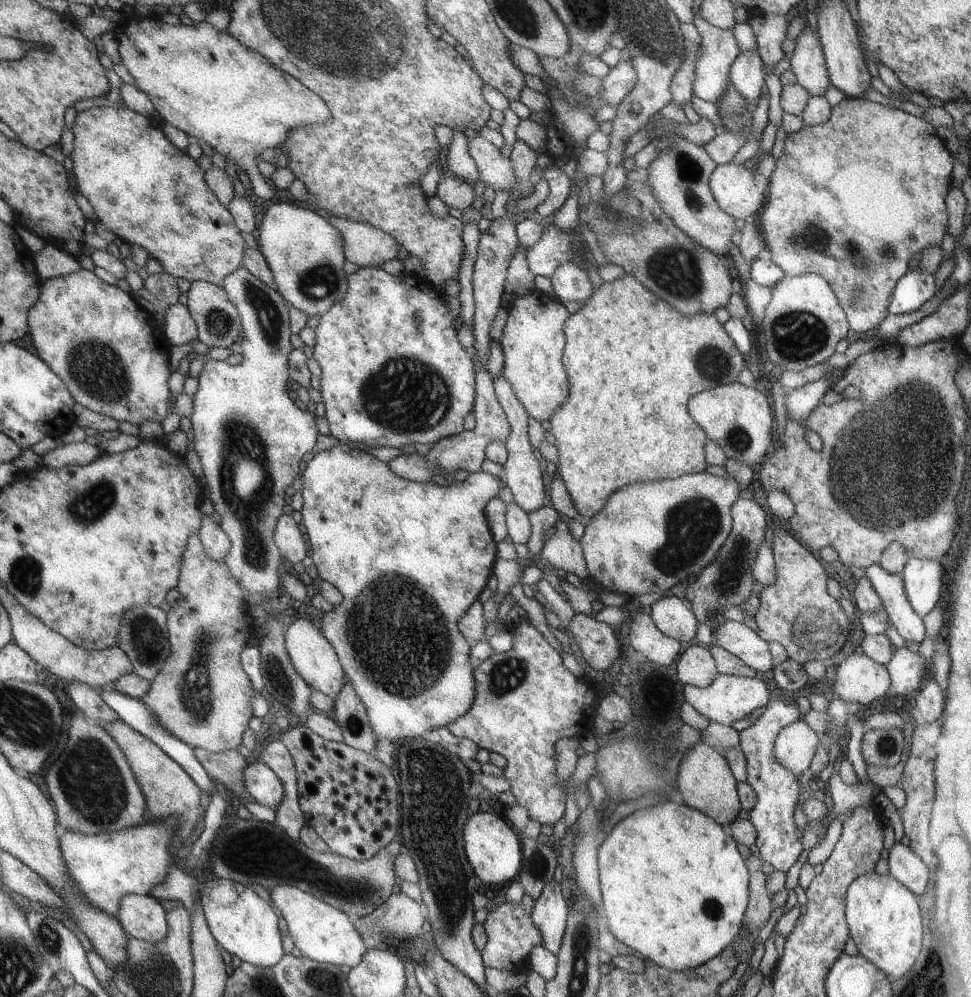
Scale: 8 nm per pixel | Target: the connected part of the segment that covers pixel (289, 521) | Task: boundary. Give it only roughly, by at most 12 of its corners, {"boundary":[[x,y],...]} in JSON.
{"boundary":[[290,514],[275,527],[277,544],[294,565],[310,556],[301,524]]}

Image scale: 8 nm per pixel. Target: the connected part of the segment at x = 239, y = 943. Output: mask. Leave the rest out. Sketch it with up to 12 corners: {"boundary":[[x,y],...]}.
{"boundary":[[202,885],[209,928],[226,952],[281,963],[278,914],[252,886]]}

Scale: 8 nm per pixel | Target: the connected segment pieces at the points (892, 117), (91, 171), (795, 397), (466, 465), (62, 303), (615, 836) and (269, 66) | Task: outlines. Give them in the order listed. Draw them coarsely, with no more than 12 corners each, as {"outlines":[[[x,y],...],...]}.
{"outlines":[[[845,97],[784,140],[756,216],[870,334],[942,245],[952,156]],[[89,104],[77,188],[167,274],[223,287],[233,214],[150,119]],[[821,378],[786,398],[788,419],[802,420],[831,392]],[[476,355],[476,428],[441,439],[428,455],[387,464],[426,483],[456,469],[480,473],[488,444],[511,432],[495,378]],[[96,272],[46,281],[41,358],[86,408],[168,414],[168,348]],[[662,800],[603,834],[610,933],[672,971],[741,930],[749,868]],[[206,22],[117,38],[160,120],[245,170],[330,108]]]}

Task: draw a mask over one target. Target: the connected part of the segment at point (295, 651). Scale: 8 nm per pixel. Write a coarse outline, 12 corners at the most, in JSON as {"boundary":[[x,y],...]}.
{"boundary":[[302,618],[285,632],[298,673],[333,700],[348,682],[322,624]]}

